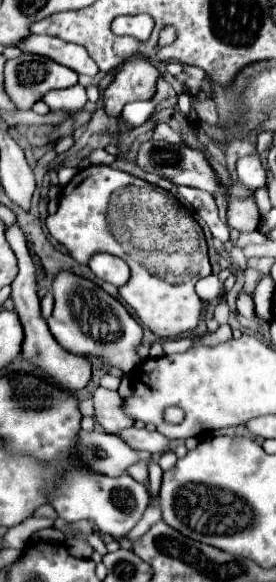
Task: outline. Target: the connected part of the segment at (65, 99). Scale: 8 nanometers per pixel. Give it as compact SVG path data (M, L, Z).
M74 85L68 89L56 89L50 91L44 97L44 103L56 111L56 109L66 109L66 111L80 111L84 109L88 97L86 97L86 89L82 85Z

